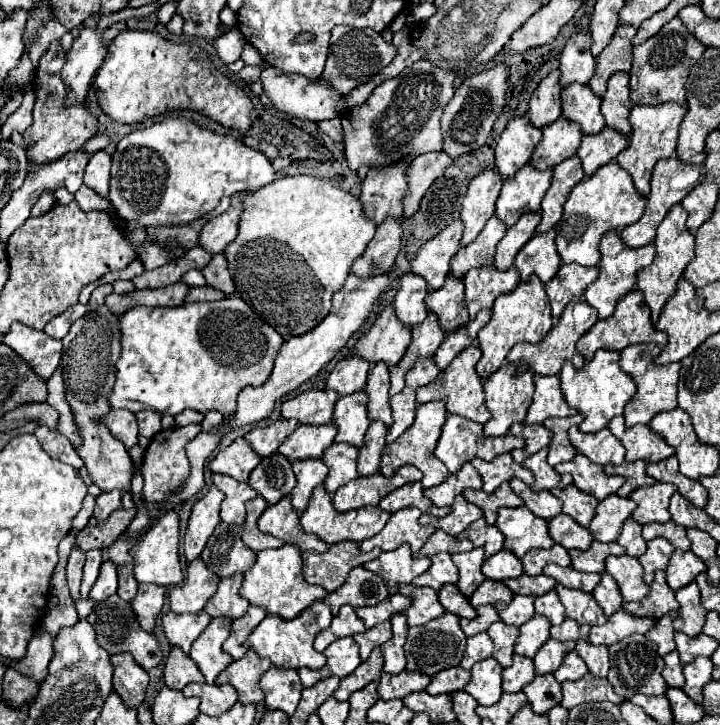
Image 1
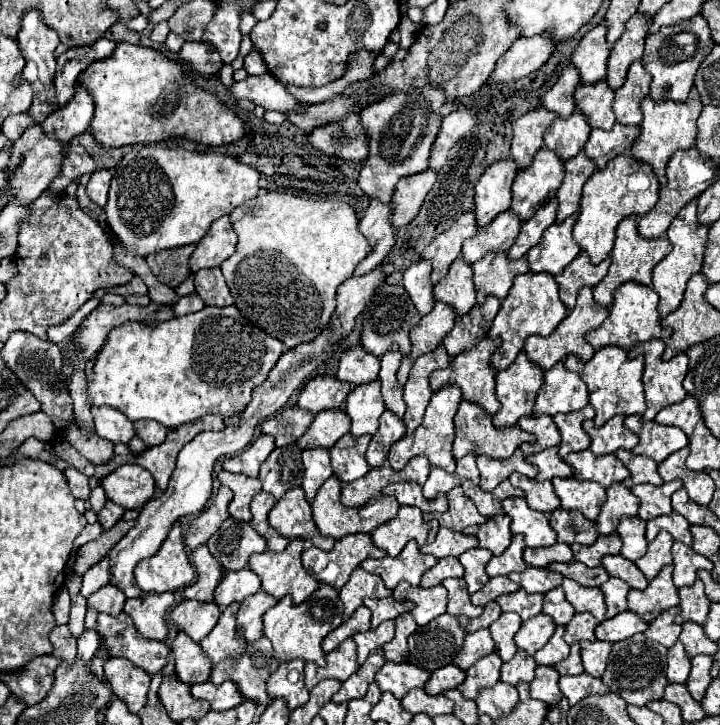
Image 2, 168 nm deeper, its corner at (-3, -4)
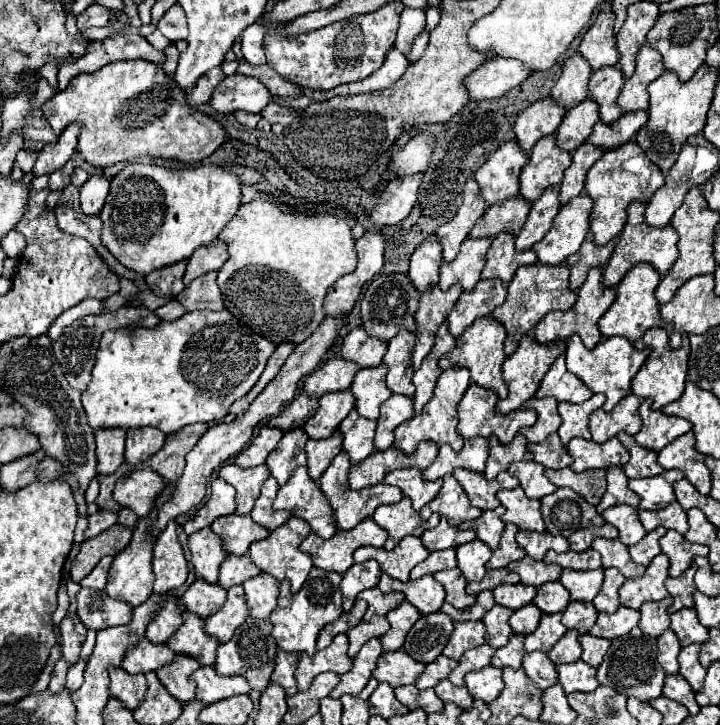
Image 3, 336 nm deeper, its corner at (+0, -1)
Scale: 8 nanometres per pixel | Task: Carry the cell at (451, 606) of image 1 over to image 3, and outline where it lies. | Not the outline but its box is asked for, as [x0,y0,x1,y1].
[433,569,475,609]

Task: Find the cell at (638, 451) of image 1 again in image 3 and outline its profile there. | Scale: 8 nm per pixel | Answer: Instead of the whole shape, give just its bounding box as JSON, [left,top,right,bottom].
[635,399,691,451]

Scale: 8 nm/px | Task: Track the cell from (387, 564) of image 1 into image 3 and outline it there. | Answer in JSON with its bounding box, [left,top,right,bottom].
[353,535,429,581]

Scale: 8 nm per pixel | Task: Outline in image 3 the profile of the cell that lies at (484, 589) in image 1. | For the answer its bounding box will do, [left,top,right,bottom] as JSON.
[467,567,519,595]

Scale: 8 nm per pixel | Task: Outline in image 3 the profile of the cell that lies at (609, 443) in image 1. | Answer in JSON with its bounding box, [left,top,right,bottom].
[589,393,643,443]

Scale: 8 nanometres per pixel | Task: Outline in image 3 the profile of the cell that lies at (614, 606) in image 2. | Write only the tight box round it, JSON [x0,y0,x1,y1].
[593,569,625,613]

